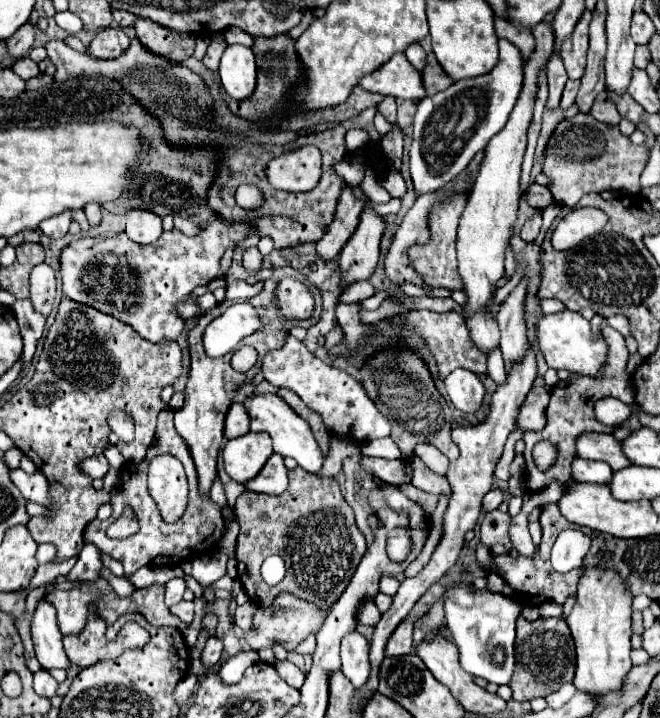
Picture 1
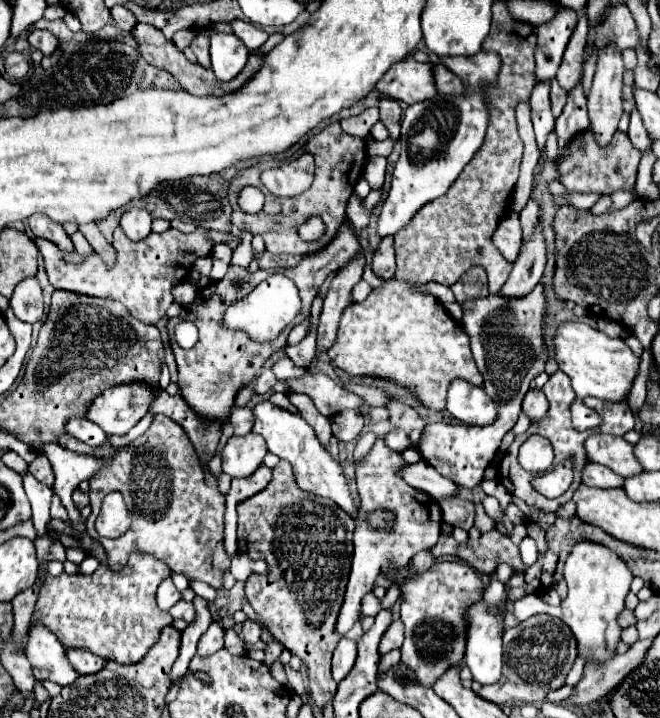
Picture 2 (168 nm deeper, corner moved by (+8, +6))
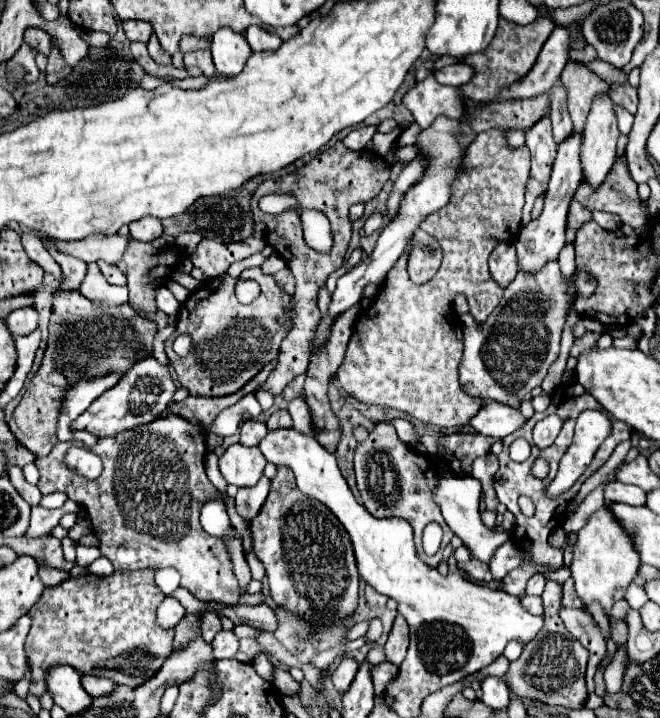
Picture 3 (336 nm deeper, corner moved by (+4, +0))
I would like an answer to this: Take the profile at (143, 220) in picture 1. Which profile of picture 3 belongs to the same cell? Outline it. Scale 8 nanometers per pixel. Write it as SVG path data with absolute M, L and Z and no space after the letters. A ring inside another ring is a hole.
M141 218L129 224L129 234L139 242L151 242L163 234L163 226L157 218Z

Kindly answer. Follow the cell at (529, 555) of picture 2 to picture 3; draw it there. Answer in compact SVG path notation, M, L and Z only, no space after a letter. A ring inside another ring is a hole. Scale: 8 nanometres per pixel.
M533 574L527 582L527 594L535 594L539 596L543 592L543 586L545 586L545 578L543 574Z

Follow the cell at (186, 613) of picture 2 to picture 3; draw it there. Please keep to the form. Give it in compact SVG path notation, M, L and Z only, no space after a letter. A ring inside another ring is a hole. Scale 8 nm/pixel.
M205 612L203 616L199 616L199 632L201 632L201 636L203 636L207 642L211 642L211 638L213 638L219 630L221 630L221 622L219 622L217 614Z

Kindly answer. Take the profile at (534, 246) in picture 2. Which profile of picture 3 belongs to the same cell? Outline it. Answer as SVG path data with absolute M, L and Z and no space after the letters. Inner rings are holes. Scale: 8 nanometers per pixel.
M573 132L567 140L563 140L563 144L559 144L557 158L555 158L553 172L551 172L551 180L549 180L549 188L545 192L543 212L541 212L541 216L537 220L531 220L527 226L519 228L519 236L515 240L517 258L519 258L519 266L527 274L533 274L539 268L543 268L543 264L549 264L551 260L557 260L561 248L565 246L567 208L569 208L569 202L571 202L577 186L581 184L581 168L579 168L581 138L583 138L581 132Z

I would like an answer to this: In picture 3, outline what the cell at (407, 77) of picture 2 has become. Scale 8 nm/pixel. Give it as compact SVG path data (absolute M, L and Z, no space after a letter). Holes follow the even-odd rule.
M433 74L427 76L427 80L415 82L415 86L409 88L409 92L403 96L403 106L413 114L415 122L421 128L427 128L439 114L461 118L463 112L459 90L439 84Z

